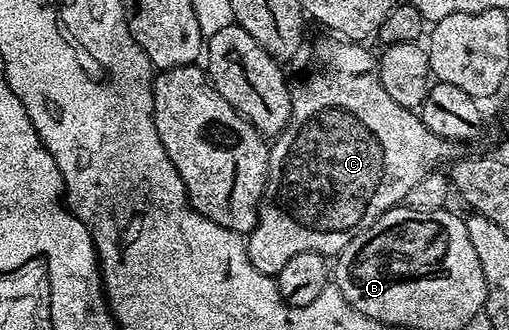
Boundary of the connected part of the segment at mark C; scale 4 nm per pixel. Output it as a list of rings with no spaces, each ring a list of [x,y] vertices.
[[[335,35],[323,36],[327,37],[315,45],[315,57],[323,73],[311,73],[294,82],[291,118],[270,142],[267,185],[259,201],[259,218],[245,237],[249,259],[262,273],[278,275],[281,267],[285,267],[293,255],[301,255],[301,251],[339,254],[385,210],[406,202],[409,191],[413,191],[425,175],[436,172],[443,164],[446,166],[460,156],[460,146],[456,142],[429,131],[418,112],[403,109],[389,99],[389,91],[385,91],[379,78],[376,54],[371,54],[366,44]]]

